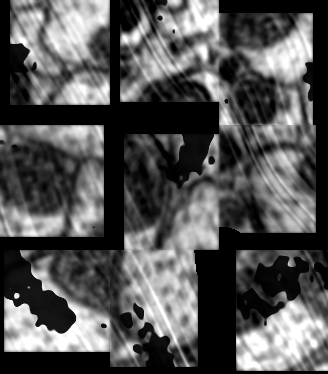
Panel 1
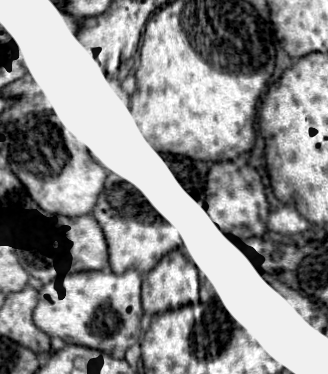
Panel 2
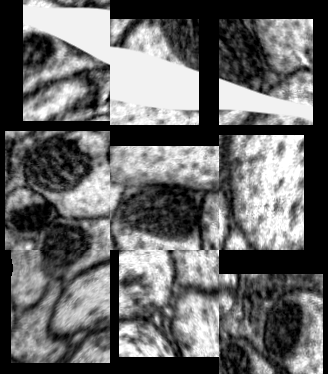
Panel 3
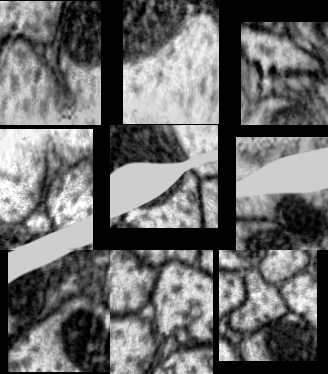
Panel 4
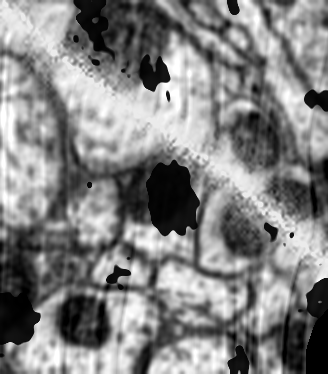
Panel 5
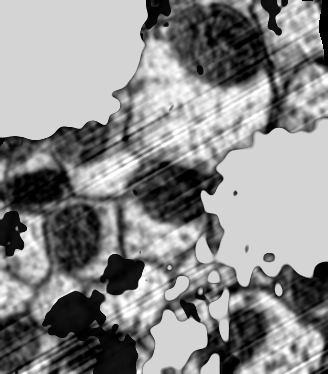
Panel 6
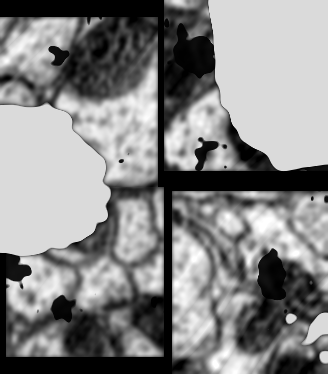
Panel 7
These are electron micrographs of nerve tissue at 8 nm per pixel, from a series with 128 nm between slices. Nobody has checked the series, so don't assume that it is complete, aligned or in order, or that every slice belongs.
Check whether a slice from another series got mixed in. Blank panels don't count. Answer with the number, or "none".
none

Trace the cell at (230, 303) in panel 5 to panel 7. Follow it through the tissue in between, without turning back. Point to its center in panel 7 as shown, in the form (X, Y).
(34, 288)

